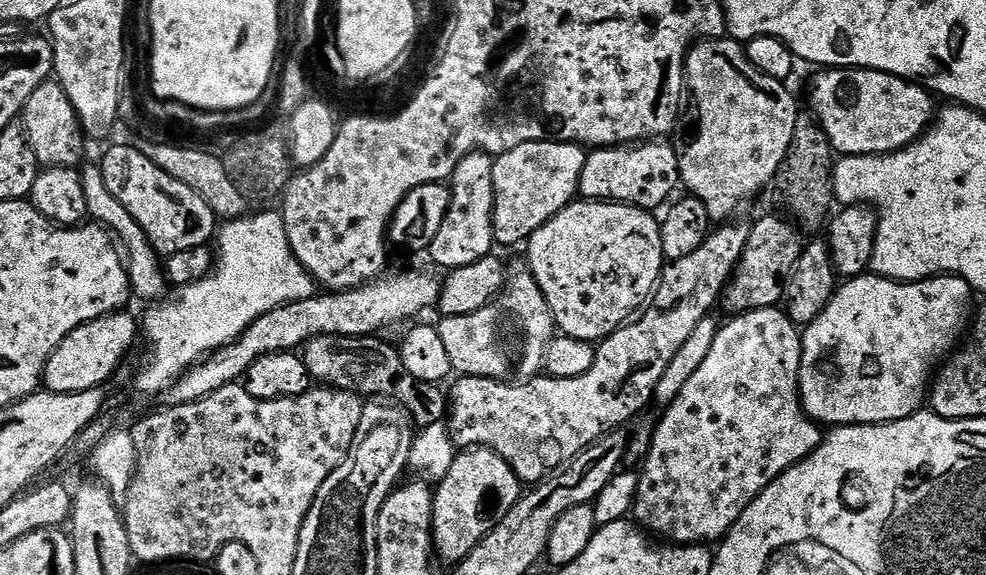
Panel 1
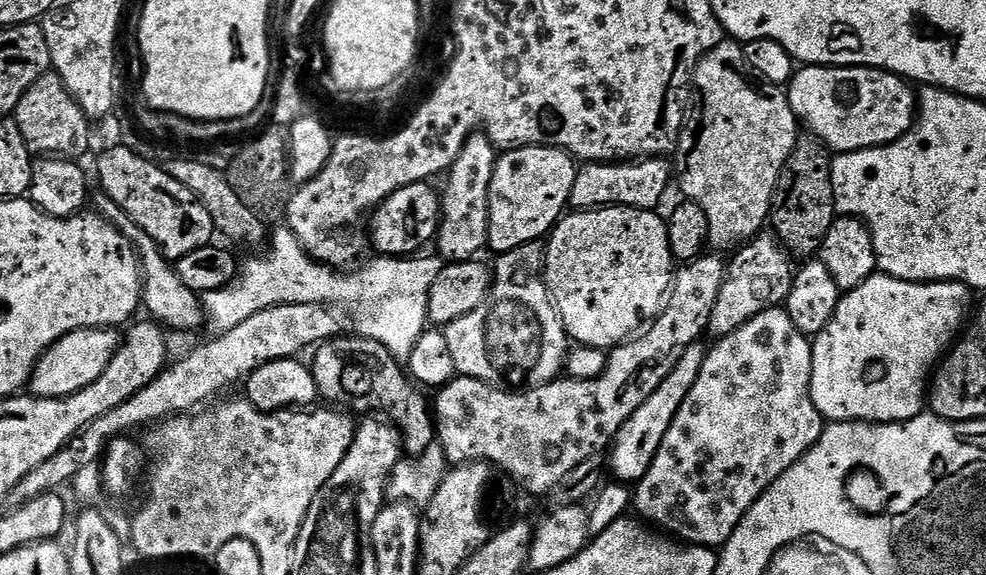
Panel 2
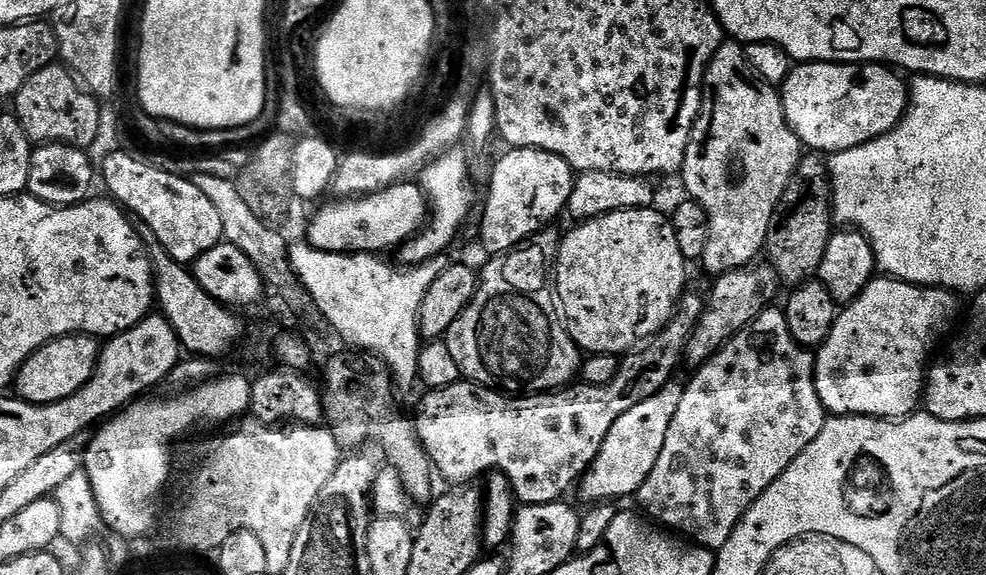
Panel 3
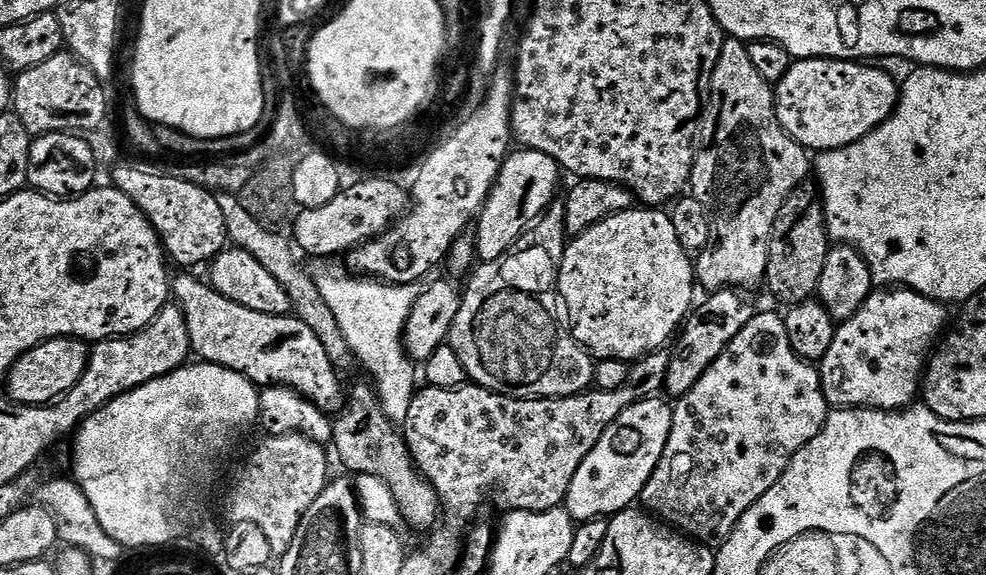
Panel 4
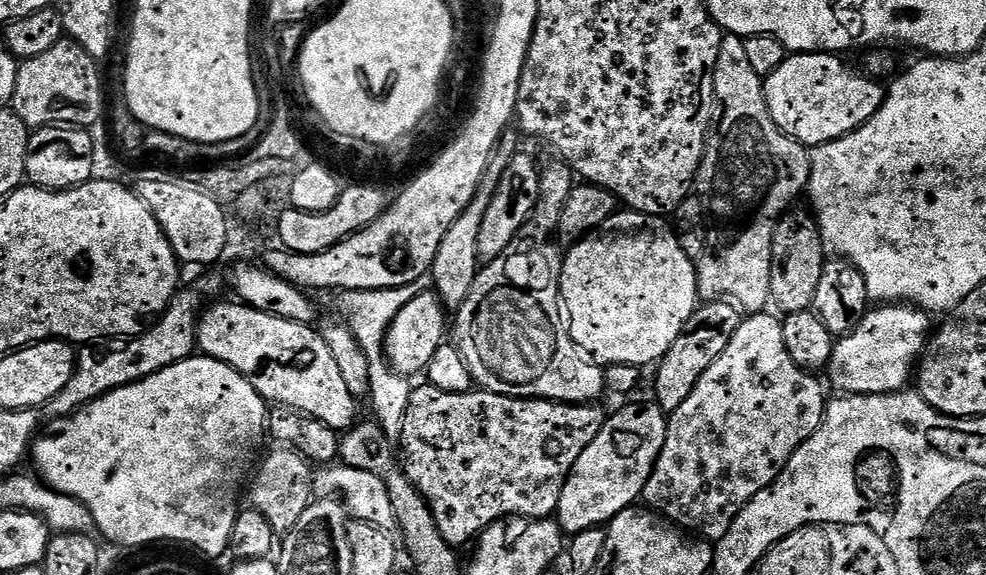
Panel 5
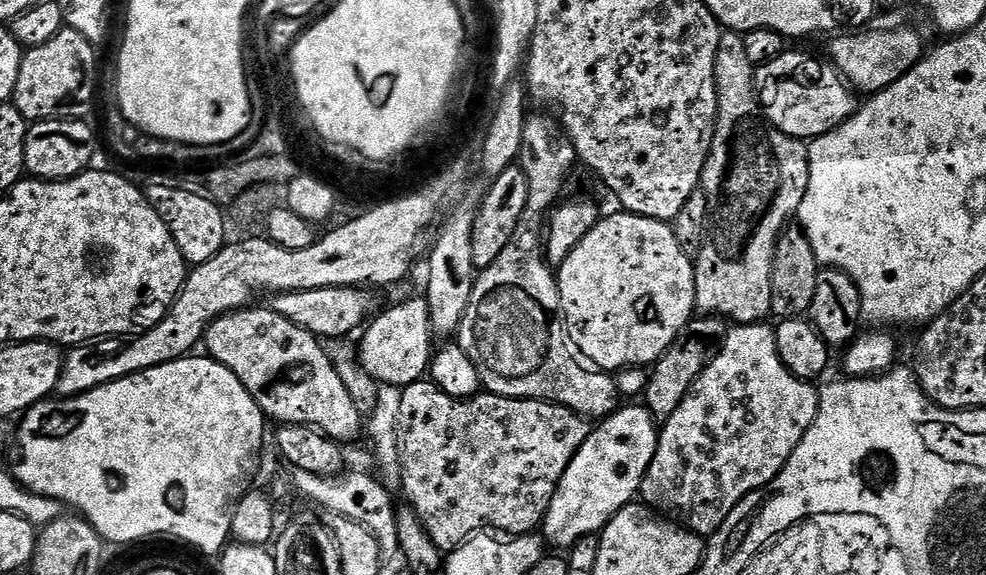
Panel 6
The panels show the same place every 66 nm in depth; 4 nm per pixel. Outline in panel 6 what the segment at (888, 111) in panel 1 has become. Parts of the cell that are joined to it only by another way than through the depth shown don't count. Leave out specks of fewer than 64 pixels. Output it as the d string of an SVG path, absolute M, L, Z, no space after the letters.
M786 50L774 58L774 62L766 62L756 68L756 94L764 117L772 127L795 140L817 140L856 113L858 100L851 96L849 85L835 64L824 60L807 56L804 52Z

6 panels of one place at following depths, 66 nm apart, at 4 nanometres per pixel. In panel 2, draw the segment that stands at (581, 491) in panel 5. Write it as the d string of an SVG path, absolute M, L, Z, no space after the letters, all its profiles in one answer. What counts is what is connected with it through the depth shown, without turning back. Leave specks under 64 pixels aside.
M697 342L689 346L686 354L678 358L676 369L668 375L666 382L662 382L662 386L654 390L654 394L650 394L650 398L646 398L646 402L638 406L638 410L634 410L634 414L625 422L622 430L618 430L615 440L610 445L610 472L611 475L612 472L616 475L613 477L617 481L638 482L646 474L646 470L650 470L654 454L658 454L658 446L662 446L662 438L666 430L670 430L674 414L678 414L678 406L682 406L686 394L690 394L690 386L698 382L698 374L702 370L702 362L706 355L705 345L702 345L703 343Z

